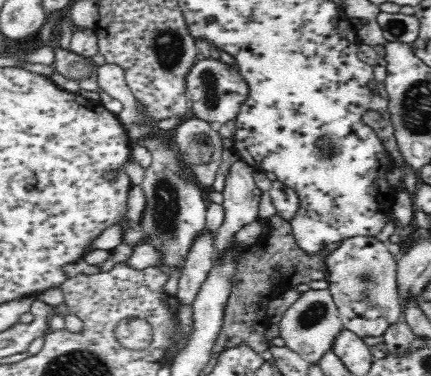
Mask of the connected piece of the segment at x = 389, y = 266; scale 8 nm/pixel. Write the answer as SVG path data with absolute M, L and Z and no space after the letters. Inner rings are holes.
M351 237L330 249L325 257L327 262L327 281L338 308L338 316L344 330L355 333L359 338L383 336L389 327L399 323L404 311L397 294L396 258L388 250L388 244L382 244L375 237Z

